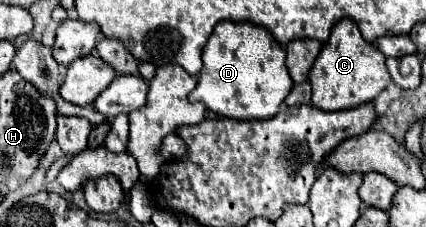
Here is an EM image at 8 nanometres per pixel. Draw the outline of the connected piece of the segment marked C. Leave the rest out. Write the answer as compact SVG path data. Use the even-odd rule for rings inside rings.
M339 20L331 28L329 40L323 44L311 72L309 82L313 86L313 104L325 112L347 110L375 98L387 84L391 76L385 66L385 56L375 48L375 44L363 40L357 24L353 20Z

